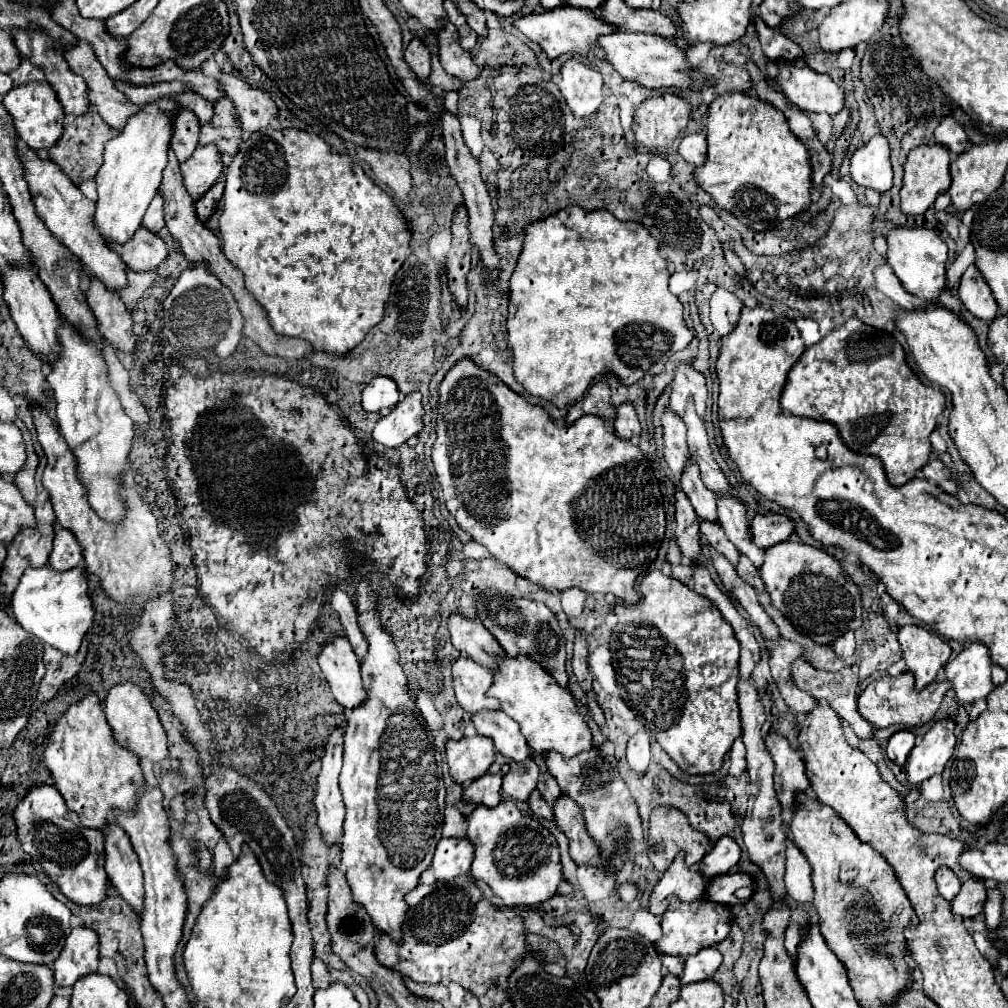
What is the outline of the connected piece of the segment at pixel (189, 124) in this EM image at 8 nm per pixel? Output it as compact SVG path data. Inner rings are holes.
M185 109L177 115L173 125L171 149L175 151L179 163L187 161L193 155L195 147L199 145L199 129L201 129L201 123L193 111Z

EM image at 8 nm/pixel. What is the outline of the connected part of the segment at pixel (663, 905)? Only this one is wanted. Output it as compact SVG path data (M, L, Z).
M679 853L673 865L665 871L661 881L655 885L649 899L649 911L653 915L663 915L669 907L671 895L677 895L681 901L701 899L707 885L709 885L707 879L695 867L685 865L685 853Z

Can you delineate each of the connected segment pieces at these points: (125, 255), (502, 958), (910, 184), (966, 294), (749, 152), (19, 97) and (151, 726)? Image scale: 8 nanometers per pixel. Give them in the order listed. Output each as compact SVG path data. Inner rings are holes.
M143 225L127 243L109 243L109 247L115 249L115 253L119 253L125 265L133 271L153 271L167 257L167 247L163 239L145 229Z
M455 877L447 883L433 883L433 885L419 885L411 893L407 893L409 913L407 921L403 923L403 945L397 945L387 935L381 935L381 941L375 949L377 959L381 965L399 971L403 977L409 977L417 983L443 983L453 981L471 991L473 995L481 997L493 985L505 985L509 975L517 969L527 953L525 941L525 927L523 917L517 909L495 907L491 901L485 901L481 891L469 883L467 891L467 877Z
M939 143L919 145L913 151L909 151L907 161L905 161L903 189L901 189L901 211L903 213L907 215L925 213L935 203L935 199L951 187L949 161L951 161L951 151L947 147L941 147Z
M969 265L963 273L959 283L959 297L963 305L979 319L991 323L997 317L997 301L975 265Z
M745 93L721 95L709 105L707 115L707 141L709 141L709 157L705 165L695 171L695 179L705 189L721 209L731 213L747 215L749 227L757 229L775 229L785 219L797 217L805 213L811 205L811 161L805 145L791 133L787 119L773 105L749 97Z
M47 81L13 87L3 97L3 105L9 111L9 115L13 117L15 129L17 129L21 141L27 143L27 147L31 147L31 149L51 149L57 143L57 139L61 137L65 113L63 113L59 99L57 99L57 93L53 91L53 87Z
M133 683L115 685L107 695L105 715L107 715L107 721L113 729L115 741L121 747L135 753L139 759L149 759L151 763L159 763L169 755L167 735L165 735L165 729L159 721L159 715L151 707L151 701L147 699L147 695L137 685L133 685Z

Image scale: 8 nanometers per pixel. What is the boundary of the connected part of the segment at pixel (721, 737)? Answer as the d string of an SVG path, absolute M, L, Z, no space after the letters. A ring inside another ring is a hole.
M655 569L655 571L649 571L643 575L641 583L639 583L639 591L641 591L641 601L637 605L617 605L615 607L615 613L619 617L619 625L615 627L615 633L613 633L613 639L611 639L611 645L609 649L615 653L615 661L619 665L619 689L621 689L621 699L631 707L631 711L643 721L645 729L659 741L659 745L667 751L667 755L689 775L705 775L705 773L715 773L721 769L723 765L723 757L727 755L727 751L731 749L733 741L737 737L741 737L741 721L739 721L739 707L737 707L737 681L739 681L739 643L733 635L733 629L731 625L723 619L723 615L719 613L719 609L705 597L701 597L699 593L687 589L685 585L681 585L681 581L673 579L673 577L667 577L663 571ZM625 651L653 651L653 657L649 659L637 659L633 661L633 671L637 673L647 673L651 669L653 677L631 677L631 659L625 657Z

